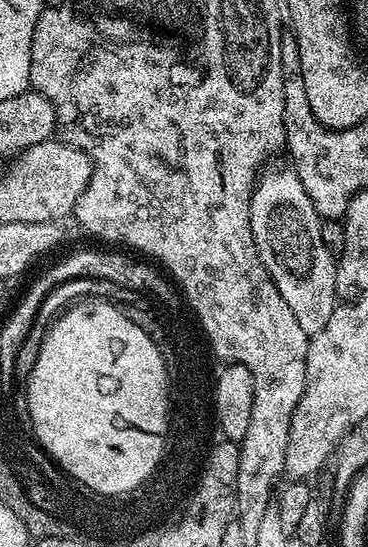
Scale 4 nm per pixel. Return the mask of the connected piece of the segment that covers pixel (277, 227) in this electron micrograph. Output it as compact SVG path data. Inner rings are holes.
M290 166L276 172L264 171L251 189L251 229L259 257L267 267L271 281L281 290L289 310L297 317L301 330L310 338L325 330L325 322L333 314L336 257L321 242L321 218L301 186L301 178Z

